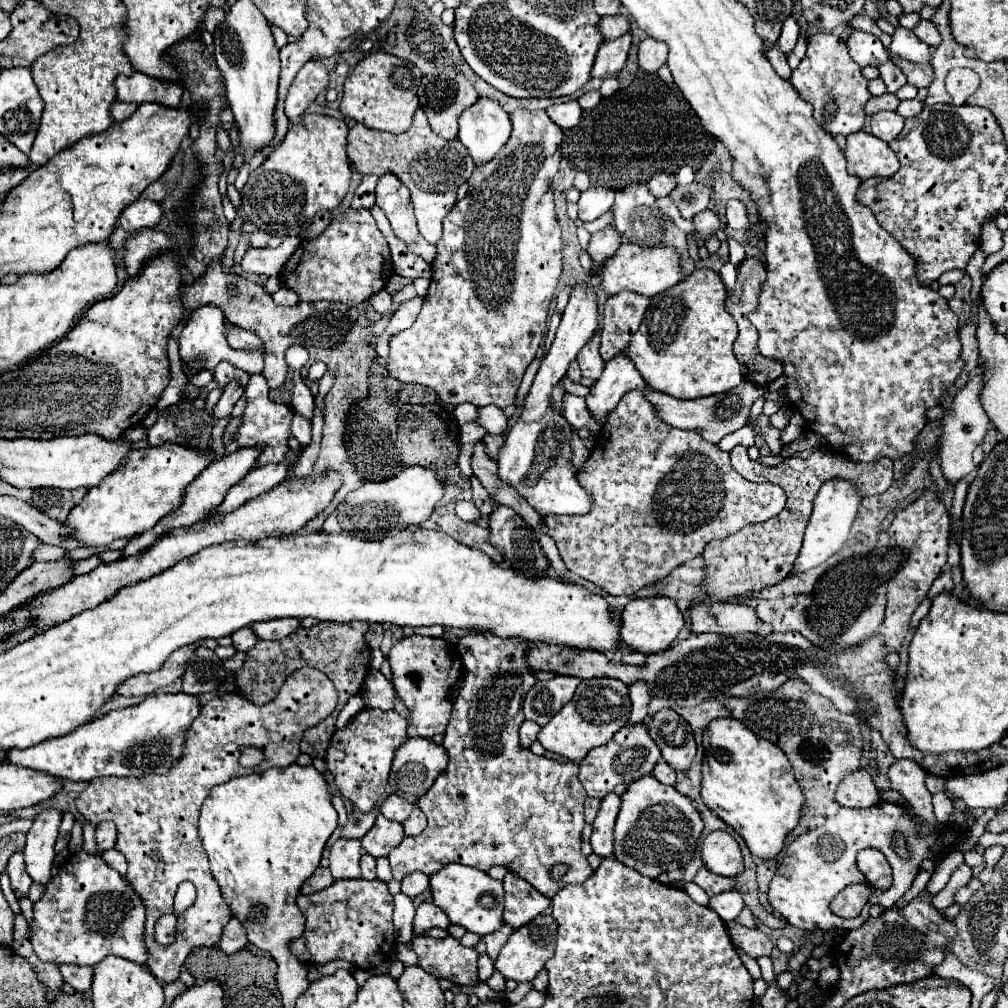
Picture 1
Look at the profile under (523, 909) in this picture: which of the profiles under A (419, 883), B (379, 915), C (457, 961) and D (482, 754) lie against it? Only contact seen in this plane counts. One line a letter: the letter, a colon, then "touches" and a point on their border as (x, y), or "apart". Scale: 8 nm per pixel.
A: apart
B: apart
C: apart
D: touches (529, 883)

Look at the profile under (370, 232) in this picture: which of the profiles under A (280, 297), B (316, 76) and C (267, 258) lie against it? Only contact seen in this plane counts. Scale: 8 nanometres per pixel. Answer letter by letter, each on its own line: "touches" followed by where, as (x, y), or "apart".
A: touches (293, 290)
B: apart
C: touches (289, 258)

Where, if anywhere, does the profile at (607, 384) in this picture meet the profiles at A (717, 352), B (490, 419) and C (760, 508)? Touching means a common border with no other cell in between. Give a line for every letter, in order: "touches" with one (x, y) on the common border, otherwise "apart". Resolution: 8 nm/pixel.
A: touches (635, 368)
B: apart
C: touches (617, 404)

